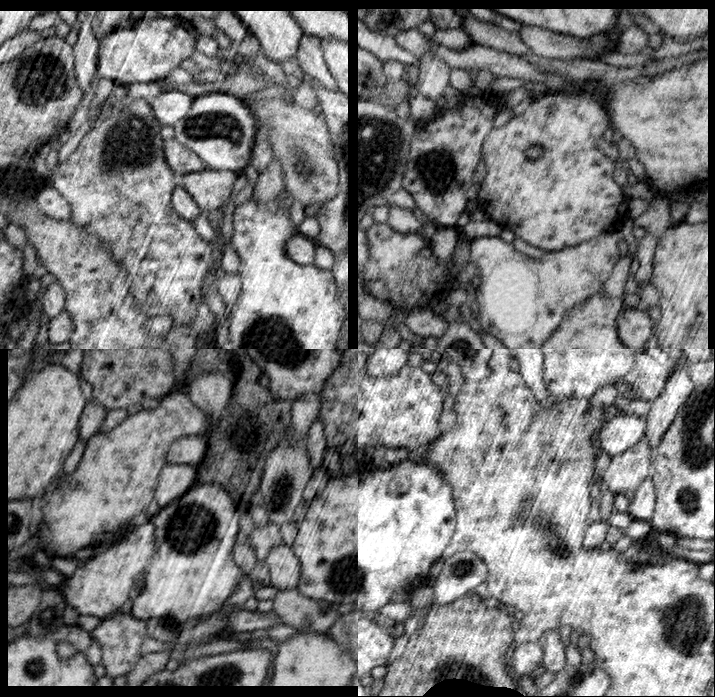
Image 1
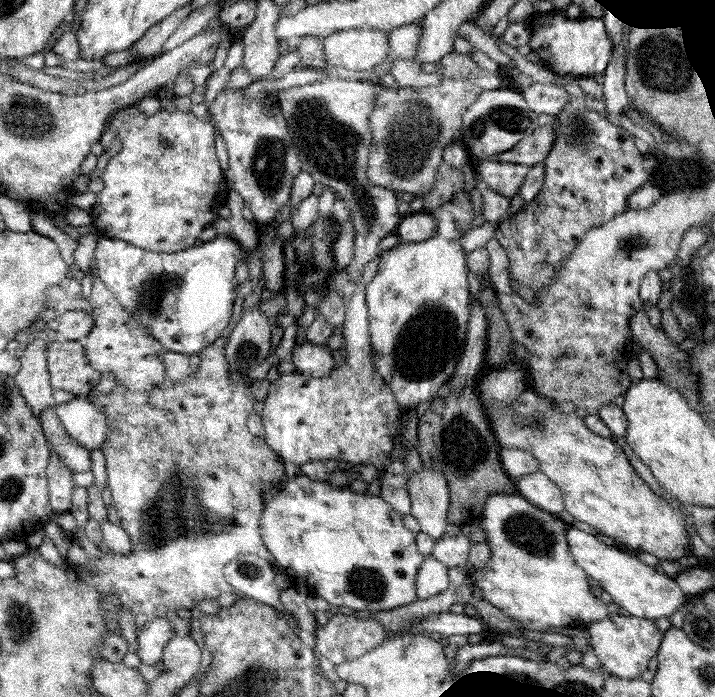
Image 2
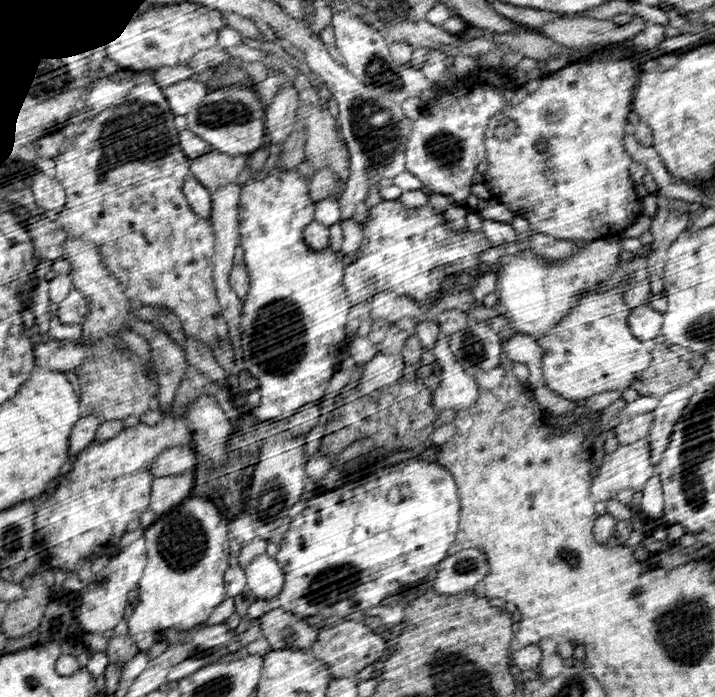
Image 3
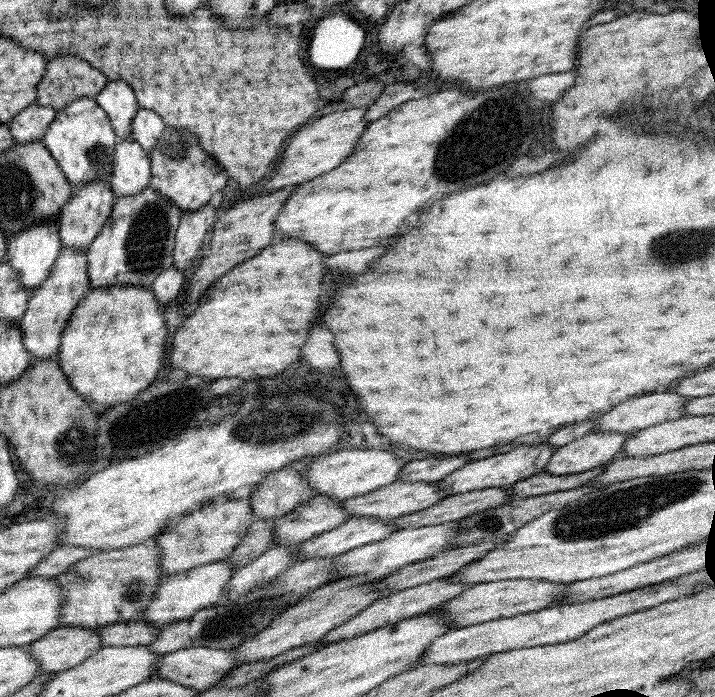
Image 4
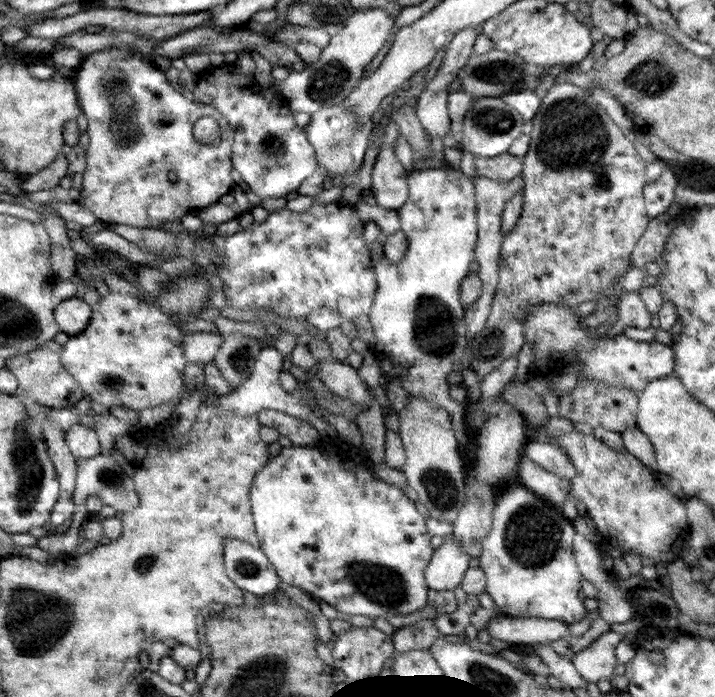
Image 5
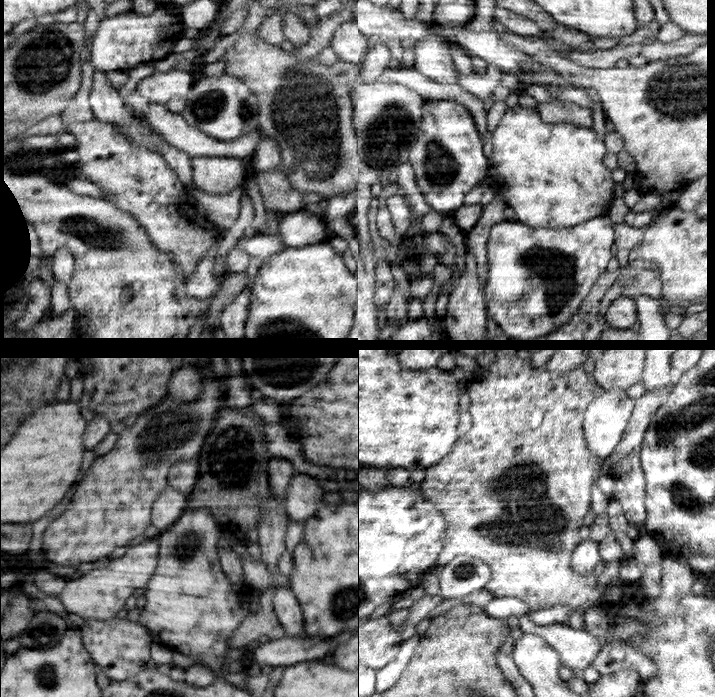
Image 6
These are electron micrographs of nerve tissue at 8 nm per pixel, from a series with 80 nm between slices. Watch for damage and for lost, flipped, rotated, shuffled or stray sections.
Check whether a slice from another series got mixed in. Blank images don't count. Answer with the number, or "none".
4

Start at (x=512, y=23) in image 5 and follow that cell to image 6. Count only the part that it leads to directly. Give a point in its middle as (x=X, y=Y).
(x=125, y=41)

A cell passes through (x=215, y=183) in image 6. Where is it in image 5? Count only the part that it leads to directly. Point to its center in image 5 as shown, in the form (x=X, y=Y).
(x=506, y=167)

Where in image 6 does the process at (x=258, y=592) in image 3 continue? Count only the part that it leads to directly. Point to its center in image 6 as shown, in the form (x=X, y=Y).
(x=284, y=605)

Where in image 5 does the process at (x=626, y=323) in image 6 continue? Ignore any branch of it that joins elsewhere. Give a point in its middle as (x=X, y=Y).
(x=74, y=314)

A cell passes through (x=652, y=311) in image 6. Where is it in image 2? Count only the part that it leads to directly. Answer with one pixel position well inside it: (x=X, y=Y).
(x=33, y=378)

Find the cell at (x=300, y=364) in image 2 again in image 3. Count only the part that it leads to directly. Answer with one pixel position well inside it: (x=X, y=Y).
(x=381, y=372)

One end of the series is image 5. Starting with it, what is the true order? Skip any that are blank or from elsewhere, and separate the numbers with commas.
5, 3, 1, 2, 6

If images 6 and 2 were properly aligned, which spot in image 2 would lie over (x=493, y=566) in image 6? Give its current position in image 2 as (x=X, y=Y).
(x=219, y=563)

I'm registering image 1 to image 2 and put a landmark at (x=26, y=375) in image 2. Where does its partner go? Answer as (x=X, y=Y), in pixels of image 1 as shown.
(x=683, y=380)

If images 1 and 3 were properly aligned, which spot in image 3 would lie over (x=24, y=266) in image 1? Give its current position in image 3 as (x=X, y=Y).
(x=27, y=251)

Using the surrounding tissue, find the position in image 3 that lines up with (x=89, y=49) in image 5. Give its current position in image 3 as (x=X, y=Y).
(x=631, y=39)

